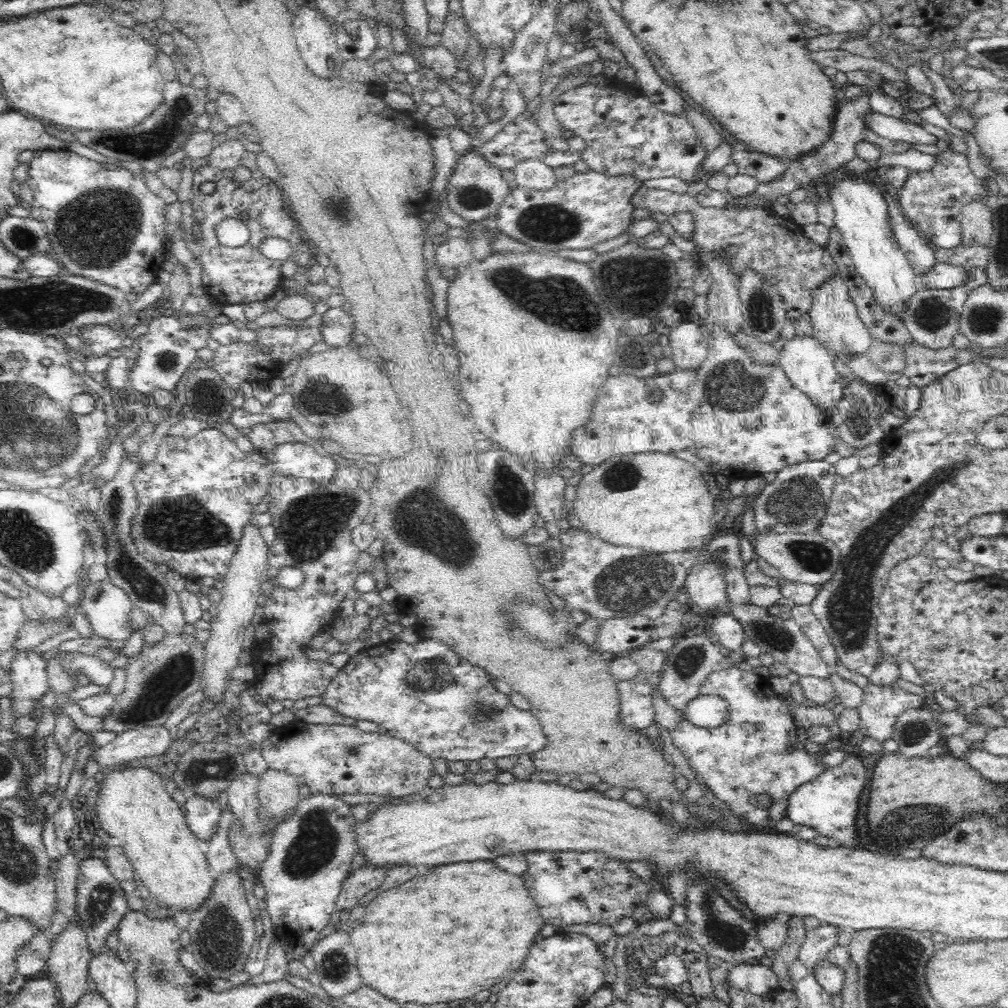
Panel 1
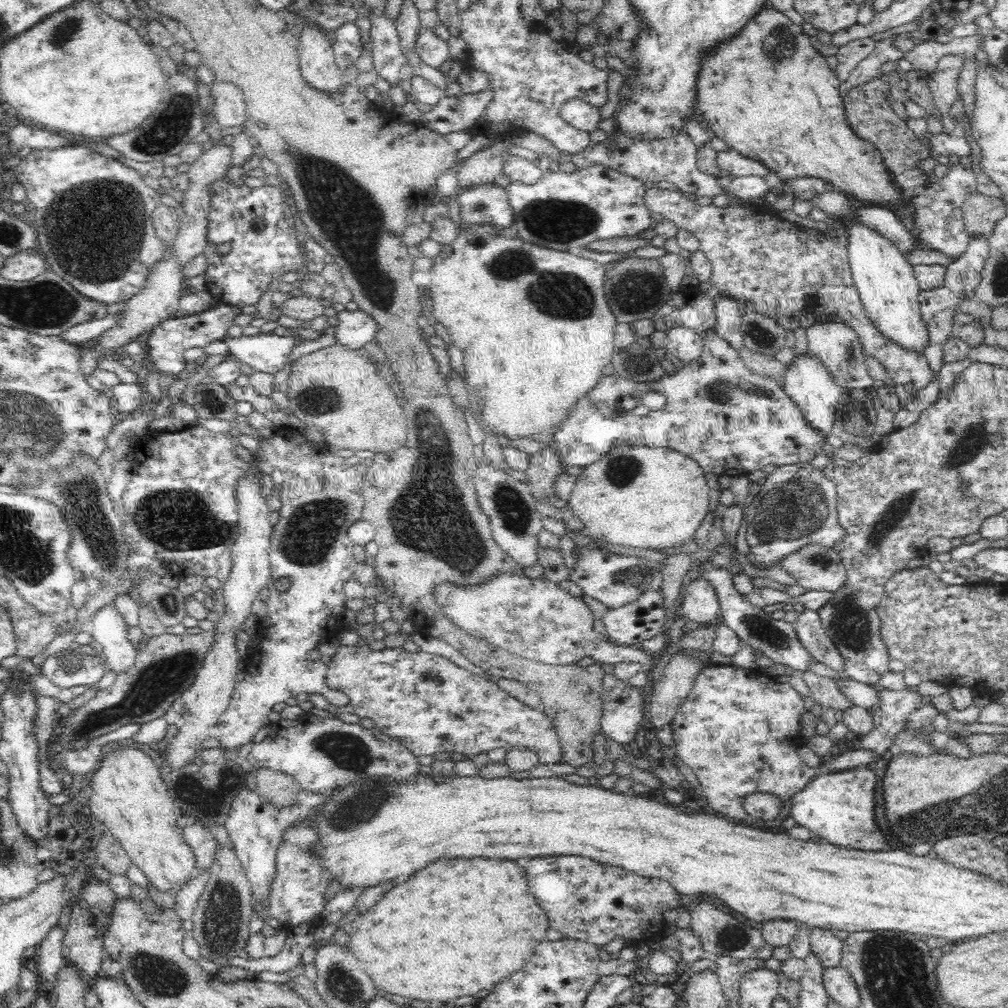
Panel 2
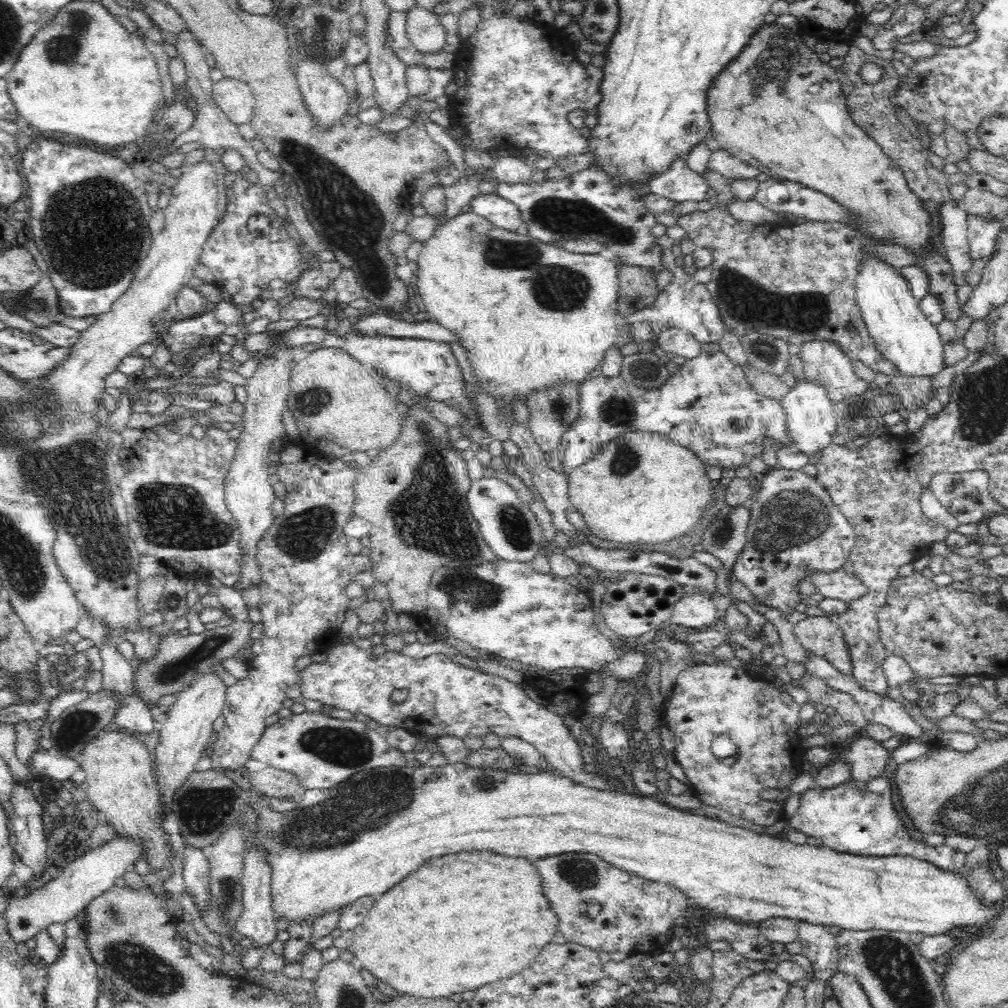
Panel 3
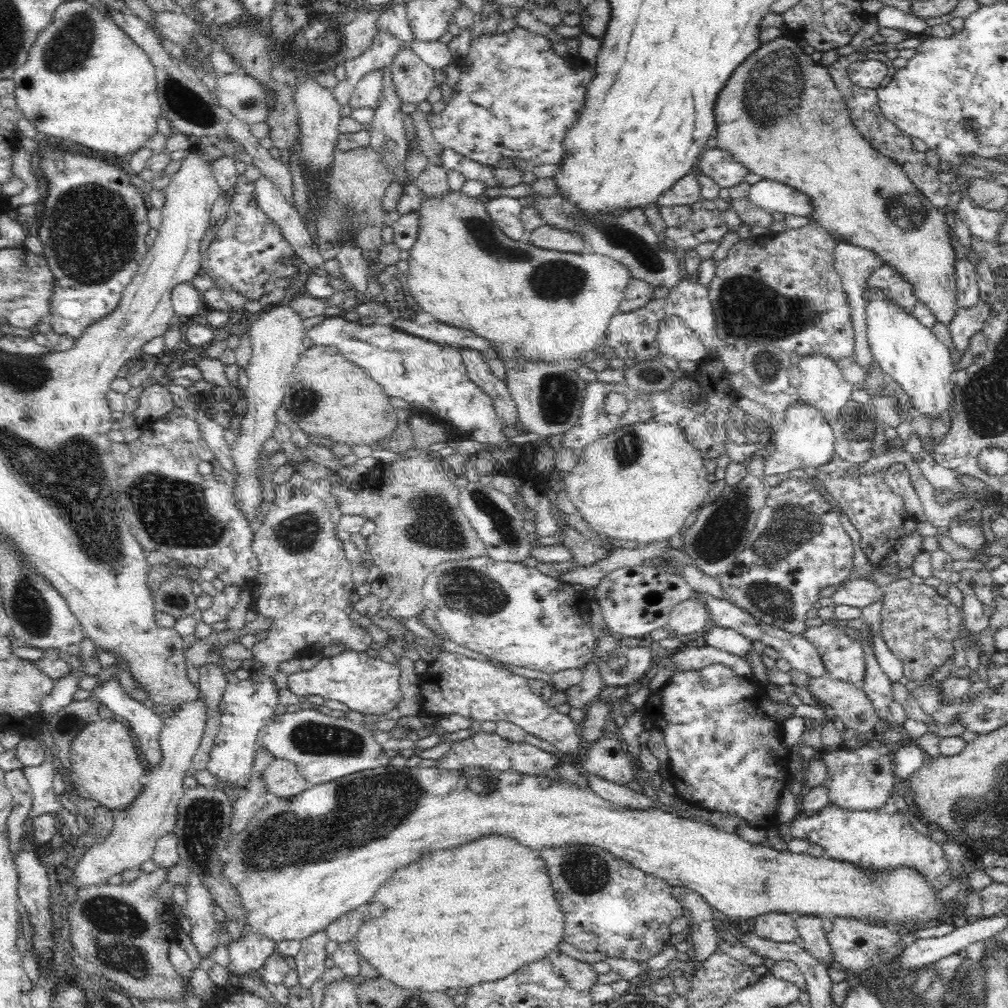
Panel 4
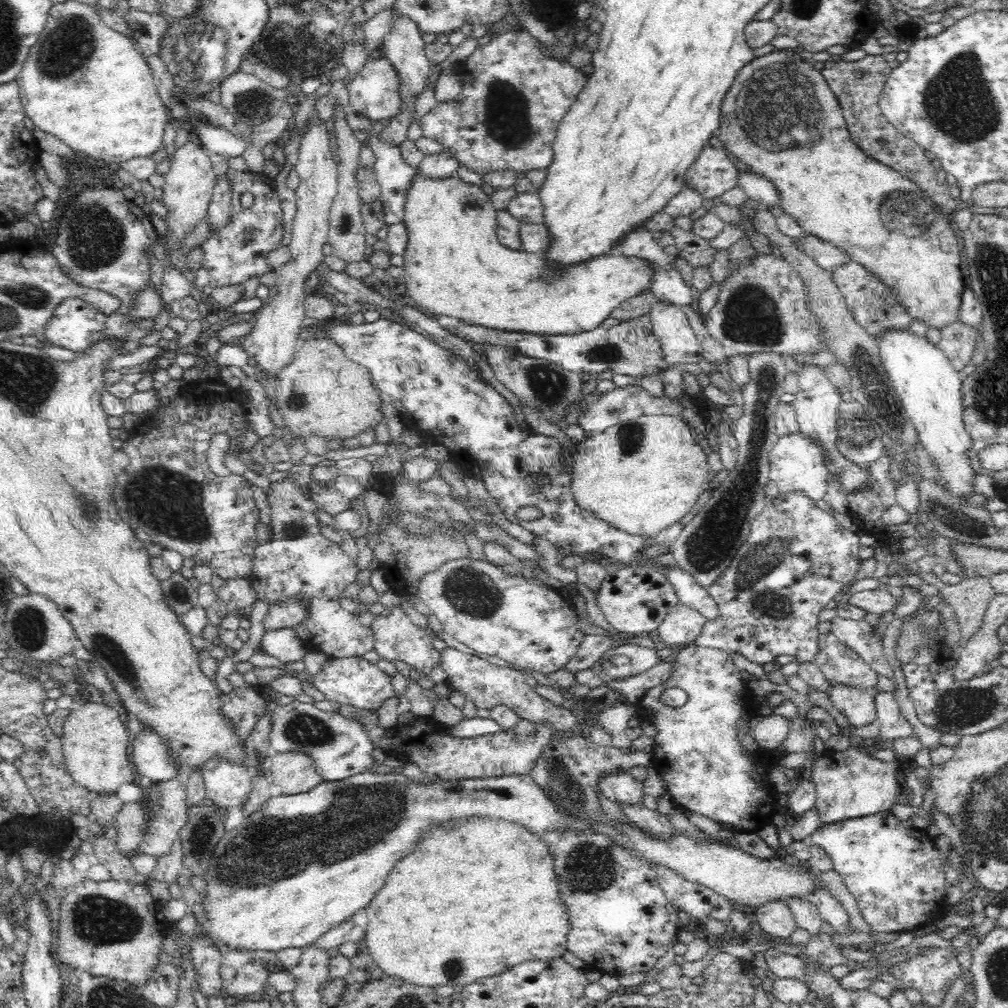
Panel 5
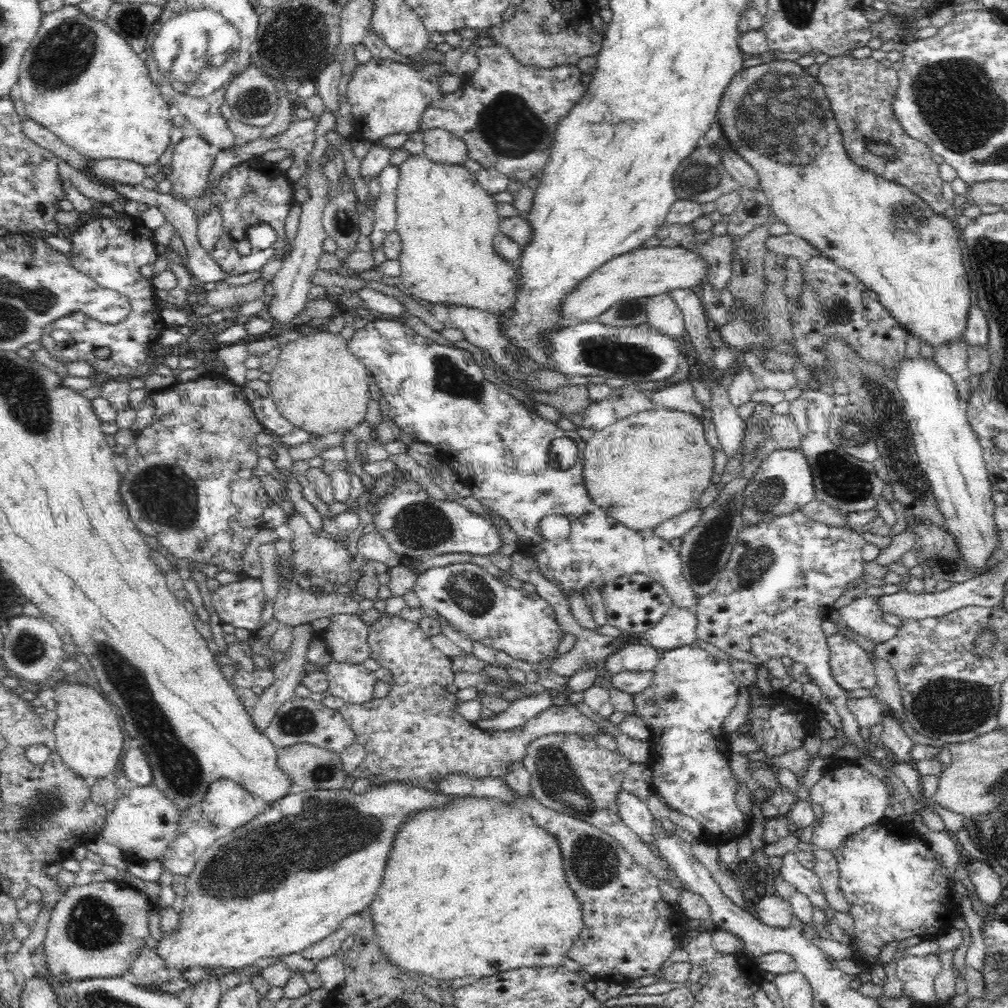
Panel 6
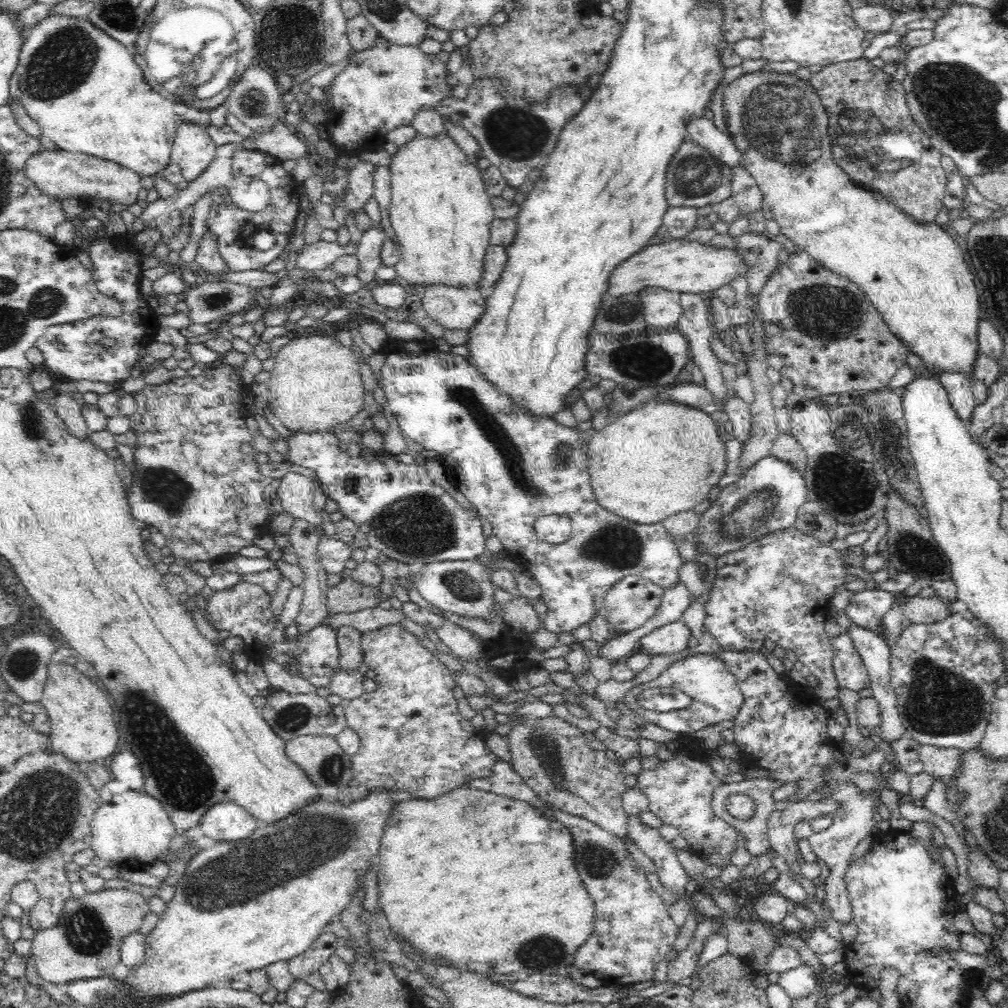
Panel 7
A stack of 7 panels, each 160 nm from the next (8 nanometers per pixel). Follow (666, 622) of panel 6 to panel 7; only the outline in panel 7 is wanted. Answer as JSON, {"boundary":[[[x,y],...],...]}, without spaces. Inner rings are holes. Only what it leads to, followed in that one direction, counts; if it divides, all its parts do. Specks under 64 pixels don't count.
{"boundary":[[[684,620],[672,621],[644,636],[638,643],[638,649],[649,656],[672,655],[689,650],[691,631]]]}

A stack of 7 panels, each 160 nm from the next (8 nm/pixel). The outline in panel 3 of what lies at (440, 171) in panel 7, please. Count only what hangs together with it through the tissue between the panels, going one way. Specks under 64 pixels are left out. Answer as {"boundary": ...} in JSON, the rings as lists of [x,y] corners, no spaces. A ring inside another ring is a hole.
{"boundary":[[[470,211],[448,219],[442,226],[438,227],[434,235],[425,242],[425,247],[416,262],[418,270],[415,274],[421,308],[425,308],[428,315],[432,316],[440,326],[453,332],[453,335],[459,340],[459,344],[465,348],[470,364],[474,368],[474,376],[480,382],[480,388],[486,394],[490,394],[492,398],[503,400],[505,404],[510,405],[516,396],[524,399],[532,392],[538,392],[548,386],[556,386],[560,382],[583,383],[585,380],[591,379],[590,372],[600,369],[600,364],[607,355],[607,350],[614,345],[616,338],[618,338],[616,327],[618,326],[618,288],[620,288],[619,264],[616,264],[606,253],[574,254],[574,252],[568,252],[560,246],[532,239],[529,235],[520,235],[494,226],[490,221]]]}

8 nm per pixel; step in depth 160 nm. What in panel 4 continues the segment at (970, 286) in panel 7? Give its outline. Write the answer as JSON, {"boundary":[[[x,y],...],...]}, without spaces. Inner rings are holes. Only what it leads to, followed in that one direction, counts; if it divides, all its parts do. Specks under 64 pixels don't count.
{"boundary":[[[782,36],[774,38],[762,43],[734,69],[716,97],[713,113],[717,148],[732,155],[749,173],[804,192],[814,205],[812,222],[818,222],[838,242],[872,249],[884,259],[884,264],[894,267],[913,285],[916,299],[926,304],[940,323],[947,325],[954,318],[959,308],[955,283],[956,254],[950,240],[948,216],[938,212],[928,197],[921,195],[900,165],[876,151],[860,134],[827,67],[814,61],[796,41]],[[754,76],[758,76],[760,91],[750,82]]]}

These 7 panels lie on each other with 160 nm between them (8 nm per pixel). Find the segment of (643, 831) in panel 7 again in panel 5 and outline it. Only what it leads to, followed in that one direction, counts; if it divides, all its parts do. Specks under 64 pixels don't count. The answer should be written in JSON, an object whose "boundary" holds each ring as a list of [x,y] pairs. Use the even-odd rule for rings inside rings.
{"boundary":[[[614,772],[600,778],[599,792],[610,800],[620,804],[630,805],[643,802],[643,782],[639,782],[630,775],[630,772]]]}

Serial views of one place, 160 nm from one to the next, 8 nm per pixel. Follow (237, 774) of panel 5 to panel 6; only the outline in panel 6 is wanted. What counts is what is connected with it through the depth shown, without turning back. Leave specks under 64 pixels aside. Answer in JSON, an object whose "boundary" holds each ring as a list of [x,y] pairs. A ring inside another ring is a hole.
{"boundary":[[[220,778],[208,785],[200,807],[207,816],[206,820],[215,824],[216,827],[228,826],[230,830],[241,827],[261,812],[256,806],[254,795],[248,792],[248,789],[242,788],[242,785],[228,778]]]}

